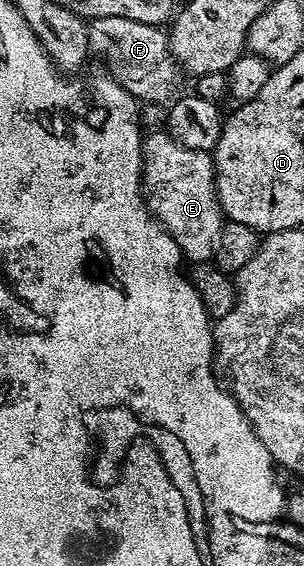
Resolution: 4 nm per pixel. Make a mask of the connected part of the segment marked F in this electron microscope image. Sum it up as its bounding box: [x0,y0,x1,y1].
[87,16,183,103]

